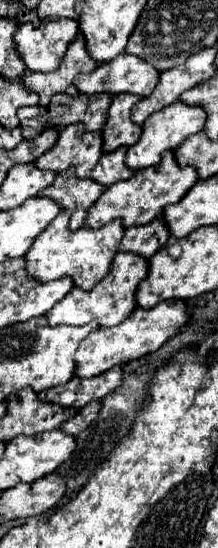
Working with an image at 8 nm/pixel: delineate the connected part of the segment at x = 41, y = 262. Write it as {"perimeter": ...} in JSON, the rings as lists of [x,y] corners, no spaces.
{"perimeter":[[[61,210],[61,214],[41,232],[41,236],[37,236],[35,244],[25,254],[27,274],[39,282],[49,282],[49,280],[57,280],[63,276],[71,276],[75,286],[89,290],[99,280],[103,280],[107,272],[111,270],[111,262],[115,254],[119,252],[119,242],[125,234],[125,226],[119,220],[113,220],[111,224],[105,224],[97,230],[83,226],[73,232],[67,228],[69,216],[71,214],[67,210]]]}

